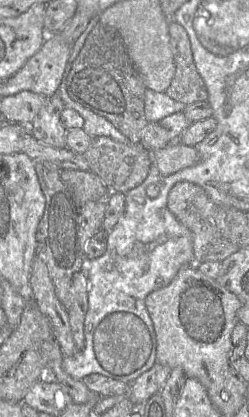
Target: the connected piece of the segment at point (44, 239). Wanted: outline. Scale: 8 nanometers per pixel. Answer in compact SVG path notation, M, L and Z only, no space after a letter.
M34 161L46 204L36 232L36 257L48 267L59 300L65 302L73 275L83 269L84 254L80 248L79 229L82 204L62 181L61 170L47 161Z

